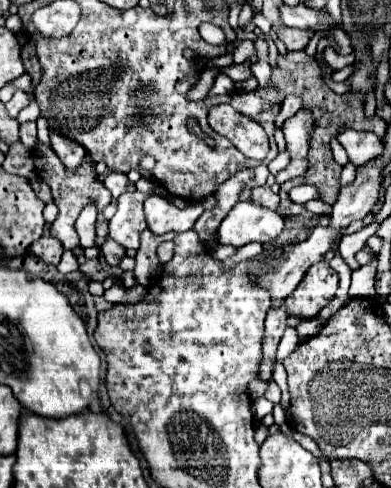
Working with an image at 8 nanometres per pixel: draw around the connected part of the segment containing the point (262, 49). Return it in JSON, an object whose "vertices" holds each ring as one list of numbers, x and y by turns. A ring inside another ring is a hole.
{"vertices":[[258,37,254,41,254,49,256,49,256,57,246,59,246,63,248,63,252,75,258,79,258,83,264,87,270,83,270,75,272,75,272,67,268,63,268,43]]}

